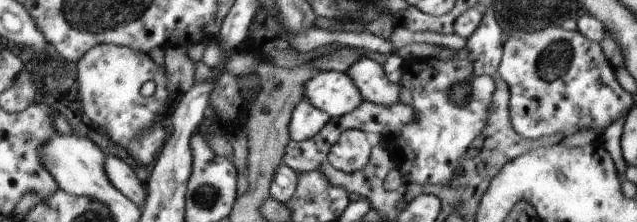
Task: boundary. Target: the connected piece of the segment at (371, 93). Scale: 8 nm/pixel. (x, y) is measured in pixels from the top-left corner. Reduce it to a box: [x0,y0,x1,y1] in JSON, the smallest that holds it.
[345,58,402,106]

